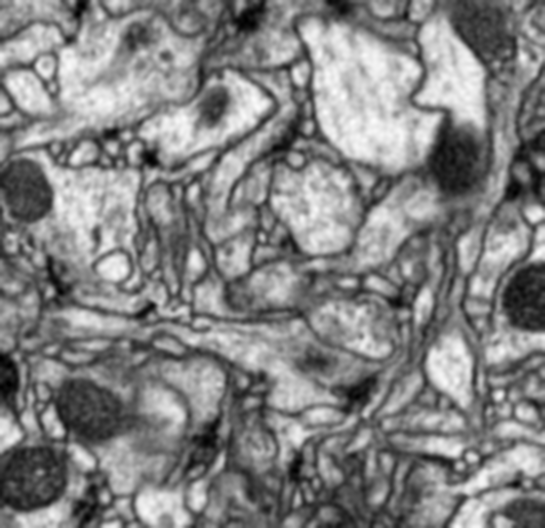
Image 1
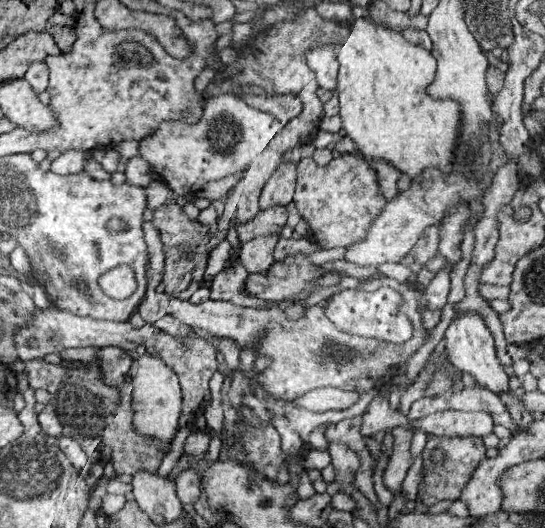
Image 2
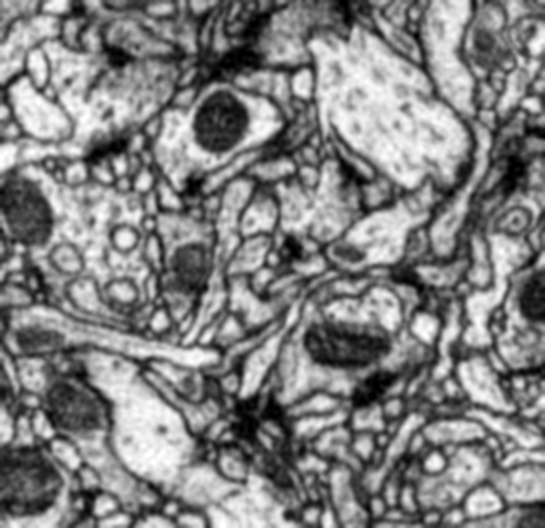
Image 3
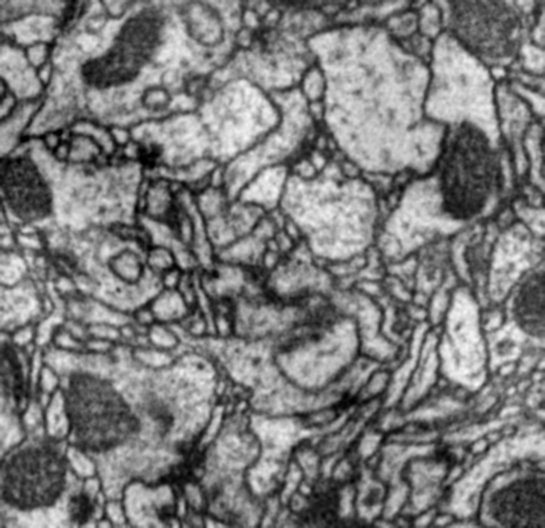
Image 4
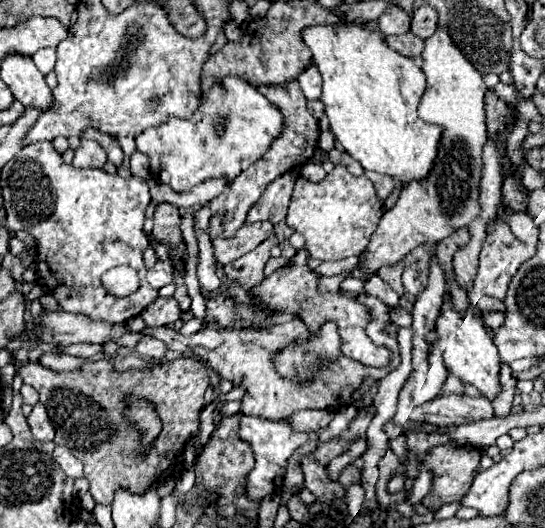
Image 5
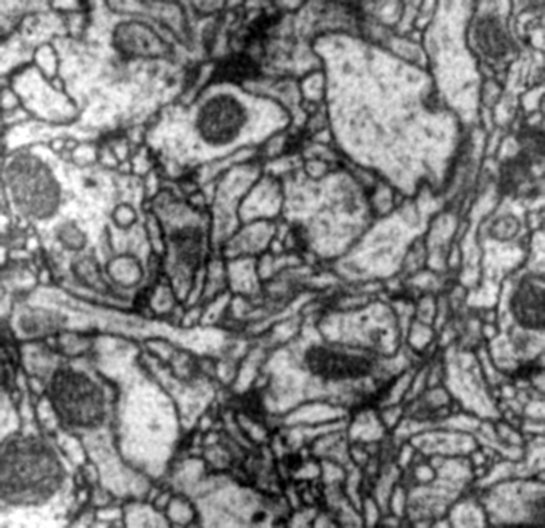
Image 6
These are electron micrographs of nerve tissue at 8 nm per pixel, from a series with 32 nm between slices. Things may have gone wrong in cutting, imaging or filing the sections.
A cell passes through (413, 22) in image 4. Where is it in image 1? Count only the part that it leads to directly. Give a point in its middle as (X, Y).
(384, 6)

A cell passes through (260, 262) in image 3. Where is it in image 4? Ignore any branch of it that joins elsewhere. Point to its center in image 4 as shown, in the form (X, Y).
(225, 220)

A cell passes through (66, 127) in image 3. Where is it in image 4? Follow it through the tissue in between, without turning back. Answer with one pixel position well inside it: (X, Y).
(11, 66)

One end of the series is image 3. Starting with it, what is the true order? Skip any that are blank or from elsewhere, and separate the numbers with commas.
3, 6, 2, 1, 5, 4

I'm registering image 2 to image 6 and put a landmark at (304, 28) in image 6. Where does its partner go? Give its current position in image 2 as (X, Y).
(302, 44)

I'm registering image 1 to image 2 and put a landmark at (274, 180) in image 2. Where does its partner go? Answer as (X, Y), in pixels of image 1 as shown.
(245, 181)

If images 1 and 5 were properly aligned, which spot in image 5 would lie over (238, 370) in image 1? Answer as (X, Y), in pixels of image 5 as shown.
(219, 374)

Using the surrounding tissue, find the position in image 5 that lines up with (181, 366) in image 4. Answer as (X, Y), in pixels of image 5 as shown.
(169, 369)

